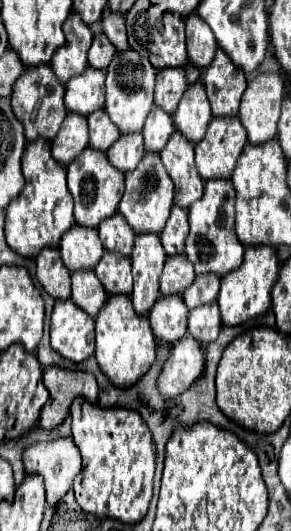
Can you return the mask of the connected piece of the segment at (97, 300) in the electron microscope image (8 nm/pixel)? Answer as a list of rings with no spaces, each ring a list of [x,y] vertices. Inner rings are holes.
[[[77,270],[71,274],[71,280],[73,280],[71,300],[77,306],[81,306],[91,318],[95,318],[107,300],[105,288],[101,286],[101,282],[97,282],[93,270]]]

